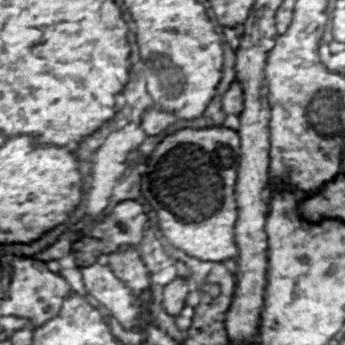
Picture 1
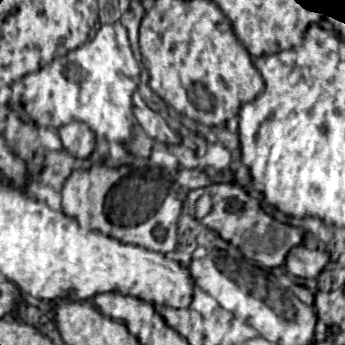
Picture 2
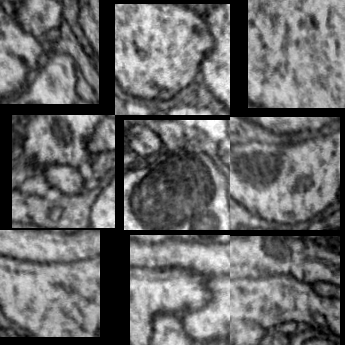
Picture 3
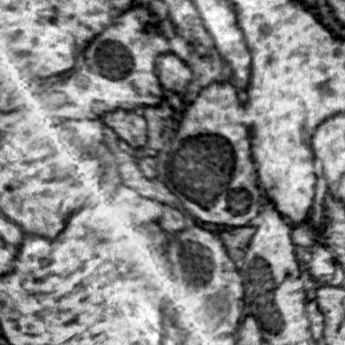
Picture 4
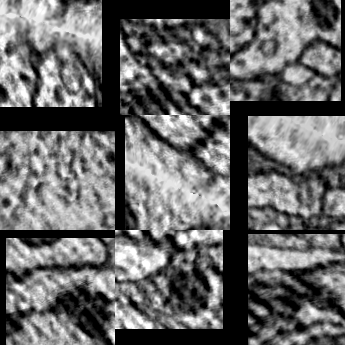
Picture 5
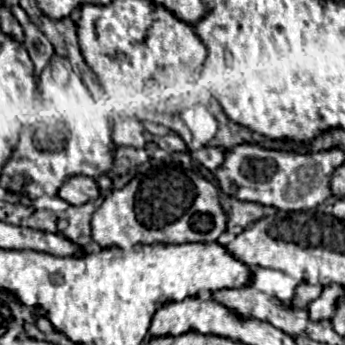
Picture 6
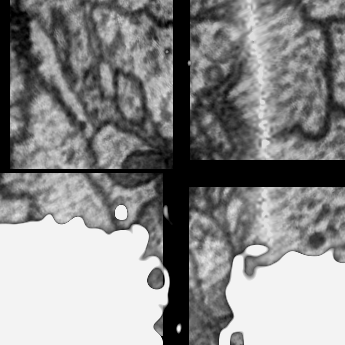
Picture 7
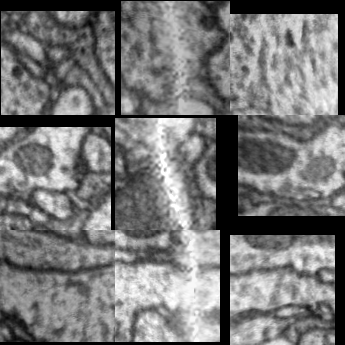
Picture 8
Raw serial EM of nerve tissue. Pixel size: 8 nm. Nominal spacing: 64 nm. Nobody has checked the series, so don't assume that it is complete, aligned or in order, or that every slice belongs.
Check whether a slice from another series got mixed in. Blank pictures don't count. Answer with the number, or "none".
none

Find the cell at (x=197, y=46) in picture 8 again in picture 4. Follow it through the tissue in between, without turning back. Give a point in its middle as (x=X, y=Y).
(x=21, y=169)

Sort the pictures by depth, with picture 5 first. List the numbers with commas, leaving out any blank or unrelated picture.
5, 7, 2, 6, 4, 8, 3, 1

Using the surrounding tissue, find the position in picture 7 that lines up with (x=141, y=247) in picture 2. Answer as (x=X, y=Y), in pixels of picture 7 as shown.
(x=109, y=206)

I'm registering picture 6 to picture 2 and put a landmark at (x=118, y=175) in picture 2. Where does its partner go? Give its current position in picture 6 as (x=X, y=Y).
(x=134, y=192)

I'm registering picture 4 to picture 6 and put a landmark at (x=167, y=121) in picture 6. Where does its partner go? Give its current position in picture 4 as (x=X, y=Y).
(x=129, y=172)

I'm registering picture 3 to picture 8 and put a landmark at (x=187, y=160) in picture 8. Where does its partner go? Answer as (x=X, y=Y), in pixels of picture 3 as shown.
(x=219, y=165)

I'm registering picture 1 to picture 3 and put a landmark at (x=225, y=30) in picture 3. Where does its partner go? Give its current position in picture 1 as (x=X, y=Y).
(x=28, y=120)

